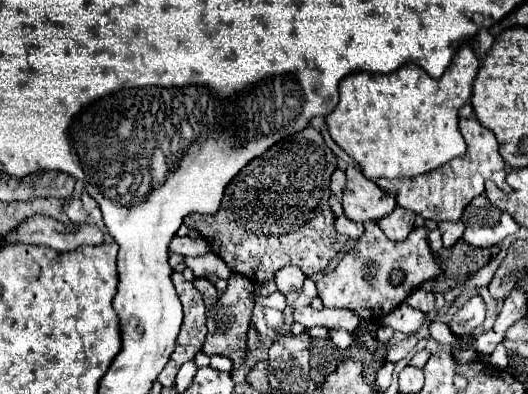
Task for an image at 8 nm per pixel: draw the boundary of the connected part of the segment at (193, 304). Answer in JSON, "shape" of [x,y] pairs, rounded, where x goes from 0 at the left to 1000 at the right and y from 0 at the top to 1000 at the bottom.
{"shape":[[[328,690],[328,726],[339,746],[339,756],[347,761],[347,832],[377,832],[388,827],[388,777],[384,777],[384,756],[381,746],[369,736],[369,726],[362,716],[354,716],[347,706],[343,690]]]}

